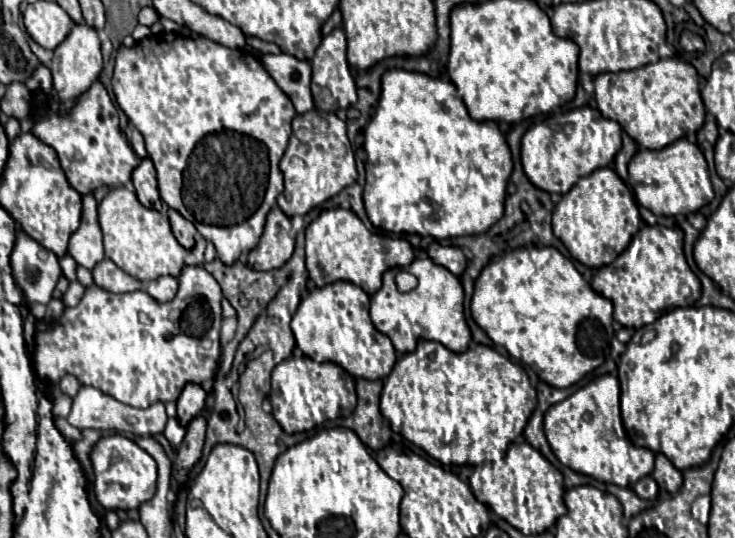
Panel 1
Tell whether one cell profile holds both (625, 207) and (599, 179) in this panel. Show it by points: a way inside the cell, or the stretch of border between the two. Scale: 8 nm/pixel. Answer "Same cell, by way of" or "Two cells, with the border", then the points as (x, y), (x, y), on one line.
Same cell, by way of (626, 196), (613, 180)

